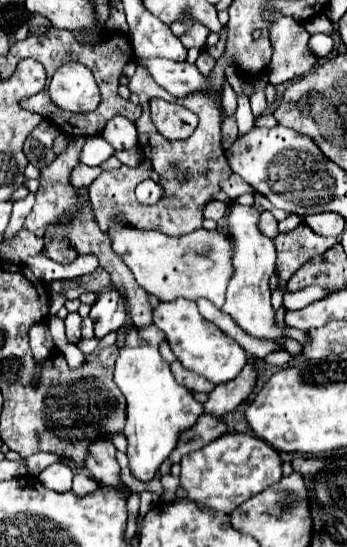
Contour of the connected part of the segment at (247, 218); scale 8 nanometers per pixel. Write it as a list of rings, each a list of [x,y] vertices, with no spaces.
[[[233,204],[229,210],[229,232],[233,242],[233,266],[235,274],[227,288],[227,300],[221,308],[223,314],[231,316],[233,322],[251,334],[253,338],[261,340],[275,340],[275,338],[291,338],[299,344],[307,342],[309,336],[303,330],[291,328],[291,326],[277,326],[275,312],[271,306],[271,290],[269,290],[269,276],[275,270],[275,246],[273,240],[263,236],[257,228],[259,212],[253,206],[241,206]]]

